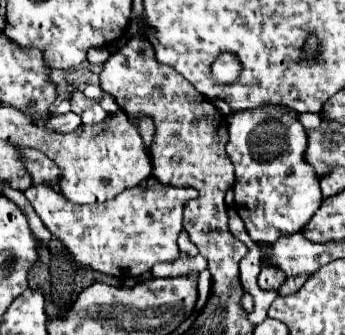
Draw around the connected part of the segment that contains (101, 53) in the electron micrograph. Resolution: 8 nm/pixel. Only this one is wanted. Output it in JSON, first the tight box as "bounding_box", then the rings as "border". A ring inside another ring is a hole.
{"bounding_box":[88,48,110,64],"border":[[[90,48],[88,50],[88,62],[90,64],[104,64],[108,60],[110,52],[108,48]]]}

